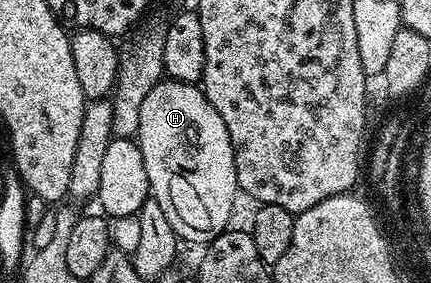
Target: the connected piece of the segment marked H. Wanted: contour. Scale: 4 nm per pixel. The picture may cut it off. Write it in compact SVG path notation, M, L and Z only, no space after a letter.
M162 79L156 83L141 106L137 144L141 159L145 159L145 175L149 175L150 196L165 211L165 219L173 223L176 237L187 241L210 243L232 224L235 193L240 192L235 166L235 148L225 131L225 119L217 115L213 103L203 94L198 84Z

